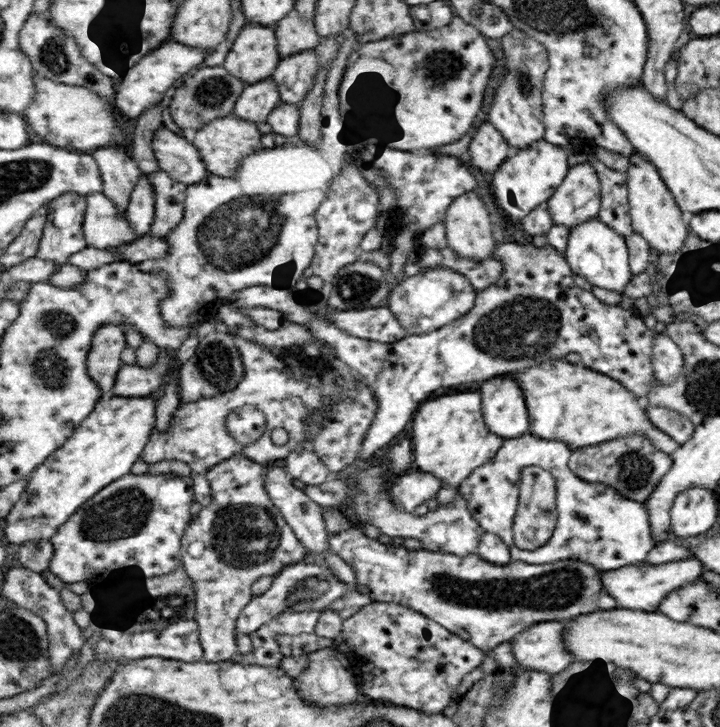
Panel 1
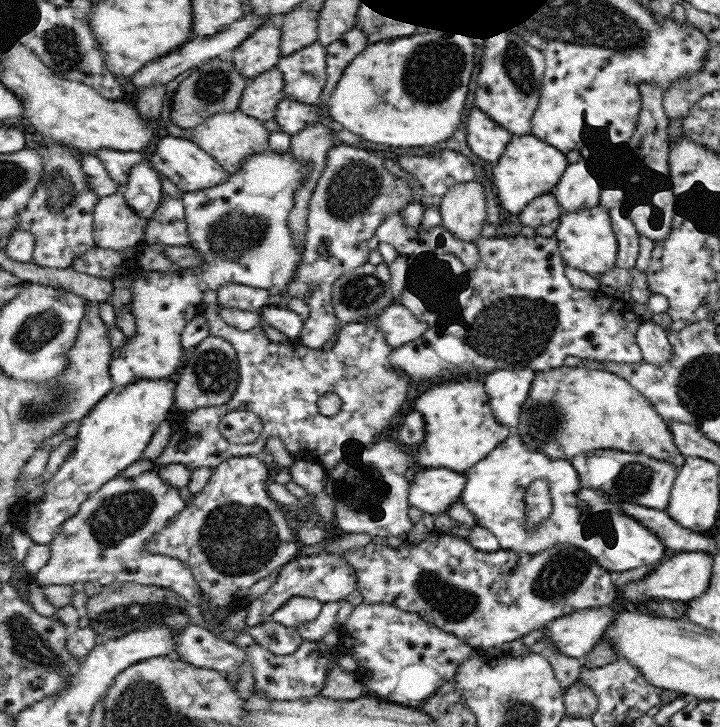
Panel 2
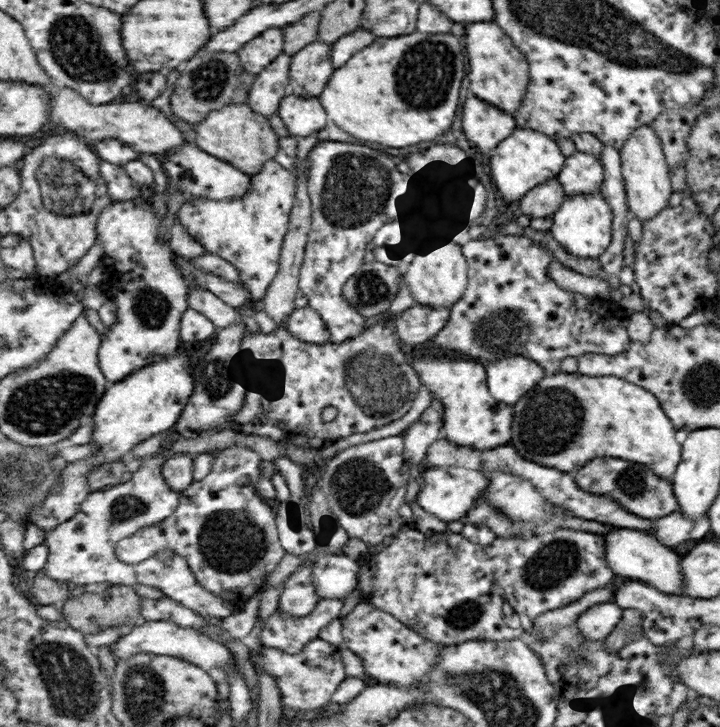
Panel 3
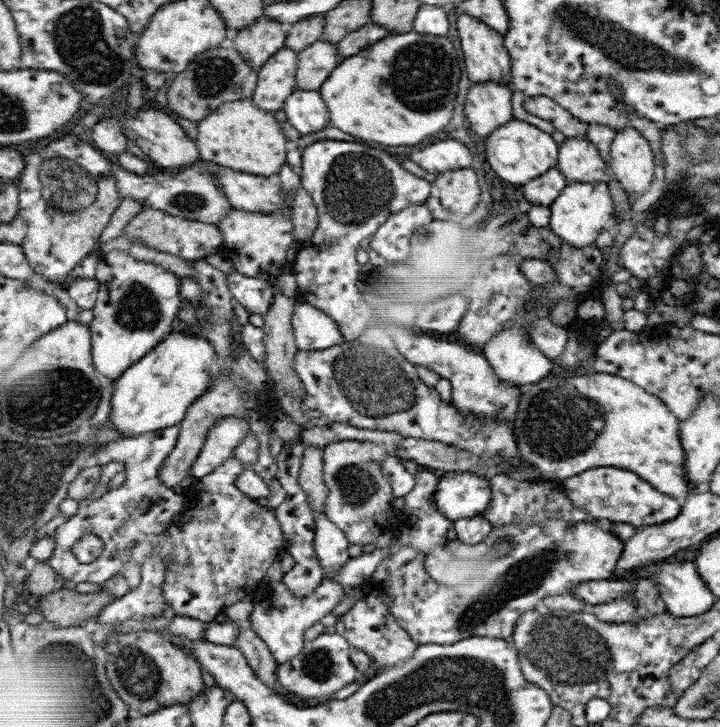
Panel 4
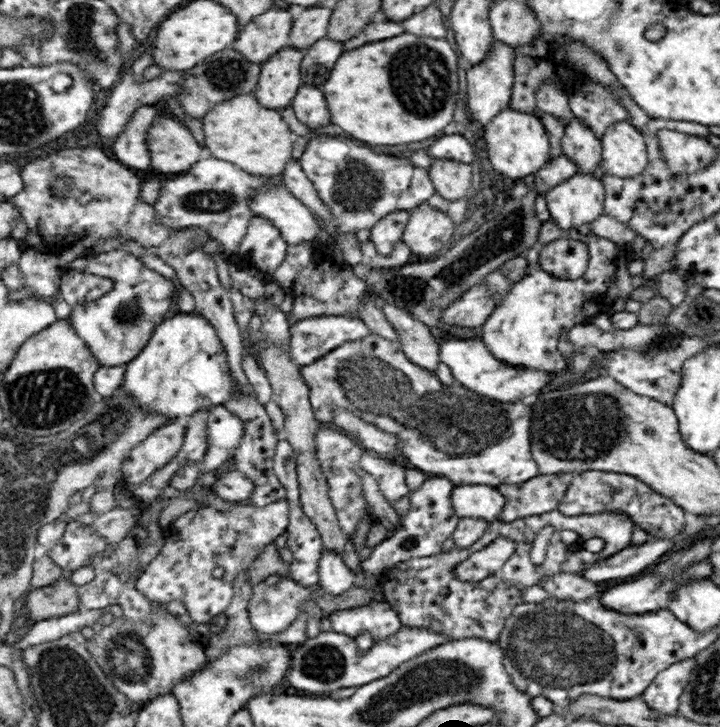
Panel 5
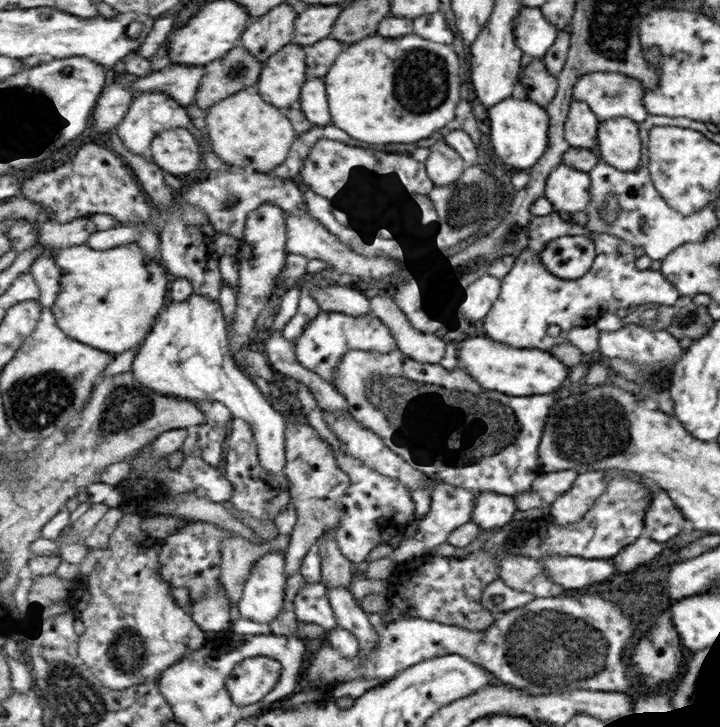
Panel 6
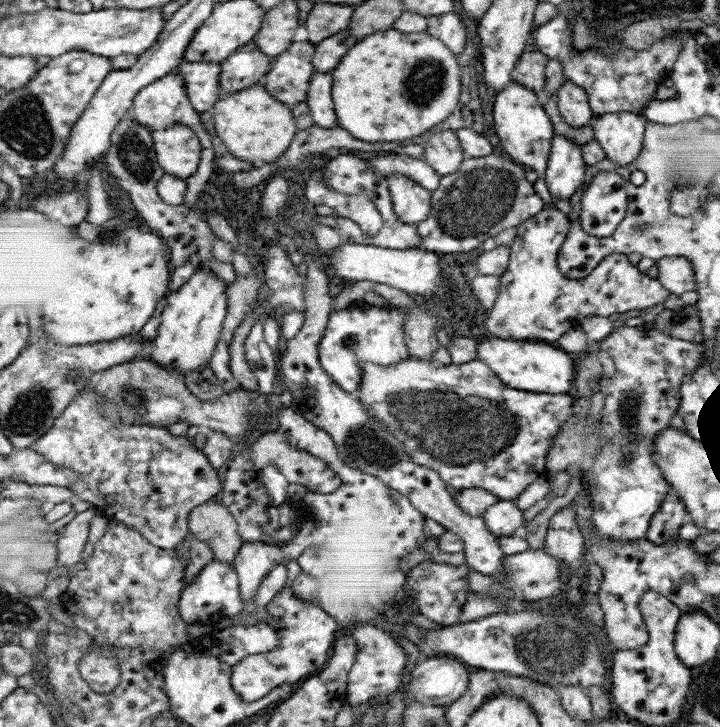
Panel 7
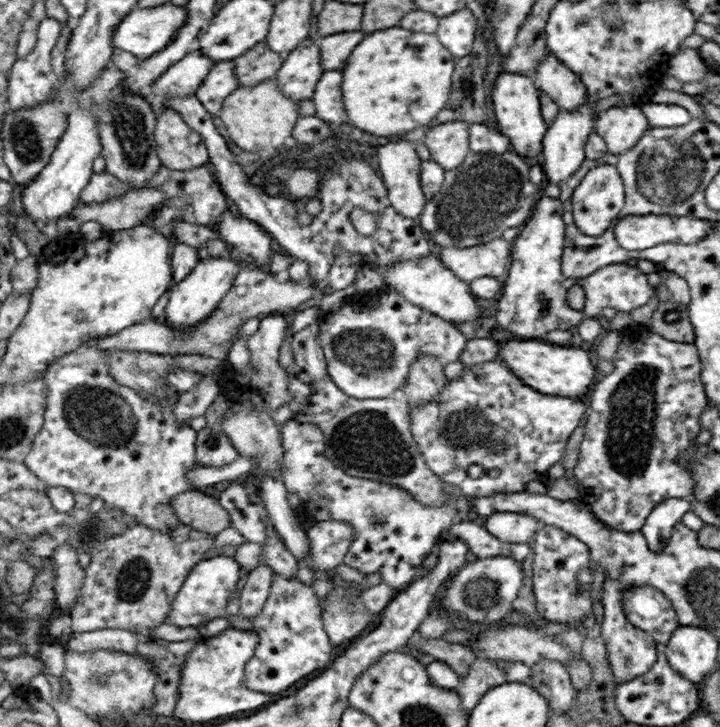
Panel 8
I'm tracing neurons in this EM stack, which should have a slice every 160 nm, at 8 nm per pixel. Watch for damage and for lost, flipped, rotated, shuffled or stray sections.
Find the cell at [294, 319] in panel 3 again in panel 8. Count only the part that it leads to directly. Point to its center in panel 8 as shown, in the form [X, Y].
[369, 346]

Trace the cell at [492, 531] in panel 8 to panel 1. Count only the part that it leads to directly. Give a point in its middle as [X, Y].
[415, 489]

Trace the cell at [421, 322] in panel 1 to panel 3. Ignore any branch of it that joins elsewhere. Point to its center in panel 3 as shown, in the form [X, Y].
[439, 276]

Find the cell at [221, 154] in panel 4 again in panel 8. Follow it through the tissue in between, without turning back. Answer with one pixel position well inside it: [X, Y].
[258, 117]

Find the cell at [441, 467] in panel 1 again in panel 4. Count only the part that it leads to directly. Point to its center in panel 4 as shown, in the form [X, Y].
[475, 389]

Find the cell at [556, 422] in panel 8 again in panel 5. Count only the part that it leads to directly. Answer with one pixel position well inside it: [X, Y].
[444, 430]

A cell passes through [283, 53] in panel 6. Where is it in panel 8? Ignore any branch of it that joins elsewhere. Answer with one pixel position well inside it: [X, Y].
[300, 74]

